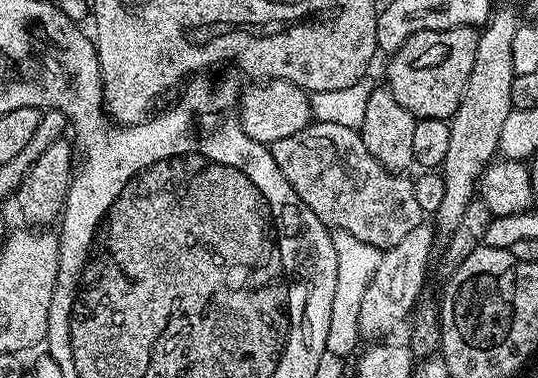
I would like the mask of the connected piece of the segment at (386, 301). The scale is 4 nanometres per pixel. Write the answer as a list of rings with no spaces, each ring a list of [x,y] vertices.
[[[423,224],[412,228],[412,232],[408,232],[408,236],[400,240],[400,244],[383,253],[376,272],[370,277],[364,300],[360,300],[358,332],[363,339],[385,339],[402,321],[405,323],[411,317],[412,311],[419,303],[418,296],[422,292],[422,285],[426,282],[426,261],[429,260],[430,249],[434,246],[436,230],[433,225],[430,226]]]

